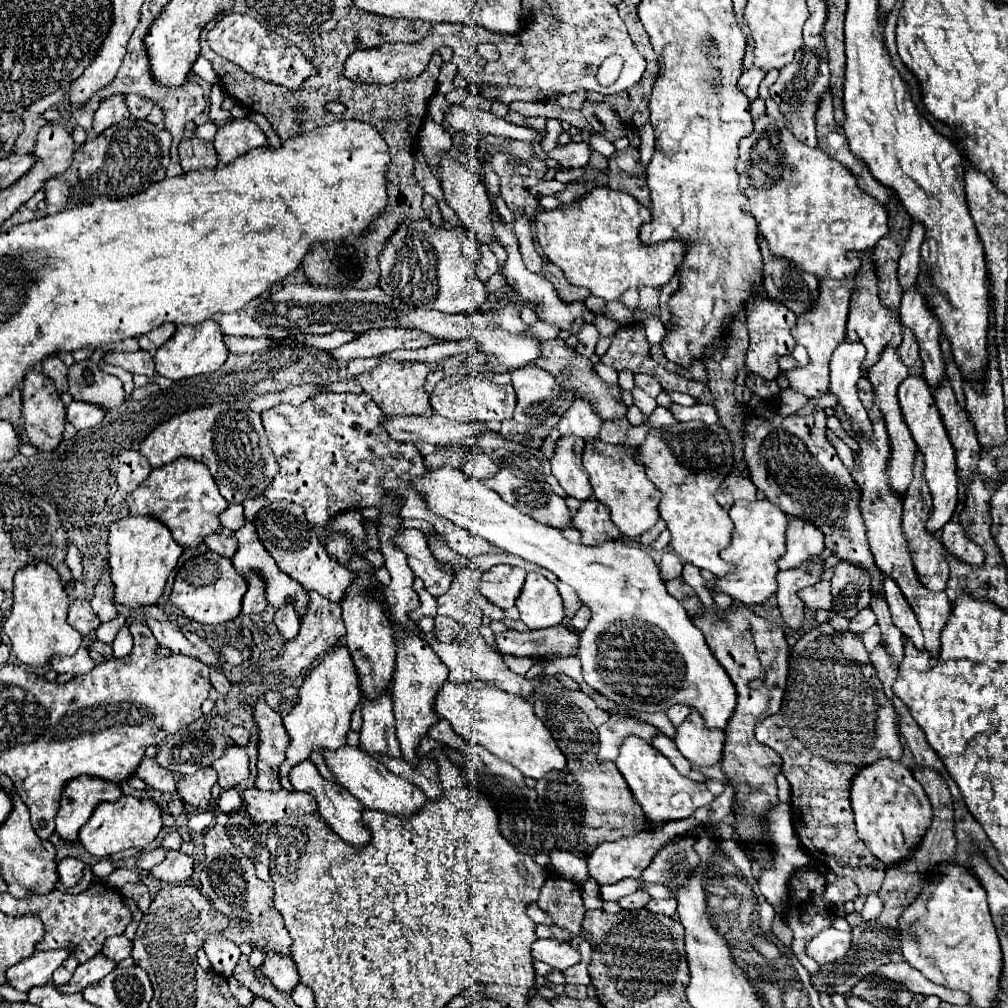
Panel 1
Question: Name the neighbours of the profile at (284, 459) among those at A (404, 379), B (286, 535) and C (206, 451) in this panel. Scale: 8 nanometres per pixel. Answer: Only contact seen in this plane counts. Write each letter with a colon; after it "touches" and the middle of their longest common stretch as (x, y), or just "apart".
A: touches (376, 404)
B: touches (300, 506)
C: touches (271, 451)

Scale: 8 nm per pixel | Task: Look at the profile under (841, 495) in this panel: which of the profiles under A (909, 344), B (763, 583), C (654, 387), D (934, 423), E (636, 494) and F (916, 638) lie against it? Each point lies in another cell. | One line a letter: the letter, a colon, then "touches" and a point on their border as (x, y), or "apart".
A: apart
B: touches (774, 505)
C: apart
D: apart
E: apart
F: touches (882, 583)

